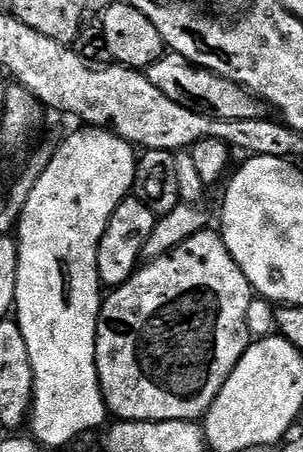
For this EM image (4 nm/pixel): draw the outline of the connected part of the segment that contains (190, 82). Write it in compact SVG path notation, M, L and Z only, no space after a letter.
M169 51L160 57L154 65L150 65L147 75L167 99L175 99L188 109L212 115L218 121L259 120L267 113L261 98L249 92L244 85L237 85L231 79L223 79L218 73L209 69L199 69L191 64L183 55Z

